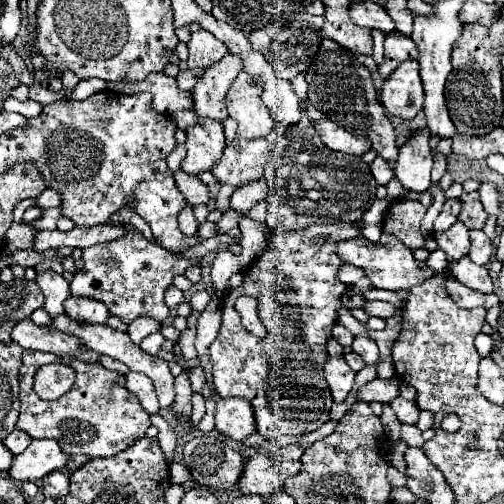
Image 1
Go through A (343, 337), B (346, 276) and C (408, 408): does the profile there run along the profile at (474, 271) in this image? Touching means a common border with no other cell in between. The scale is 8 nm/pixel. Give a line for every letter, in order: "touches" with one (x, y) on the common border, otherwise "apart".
A: apart
B: apart
C: apart

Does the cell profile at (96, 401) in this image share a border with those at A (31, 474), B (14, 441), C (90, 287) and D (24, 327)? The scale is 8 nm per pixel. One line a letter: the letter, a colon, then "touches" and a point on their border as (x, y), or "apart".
A: touches (53, 440)
B: touches (24, 431)
C: apart
D: touches (61, 355)

